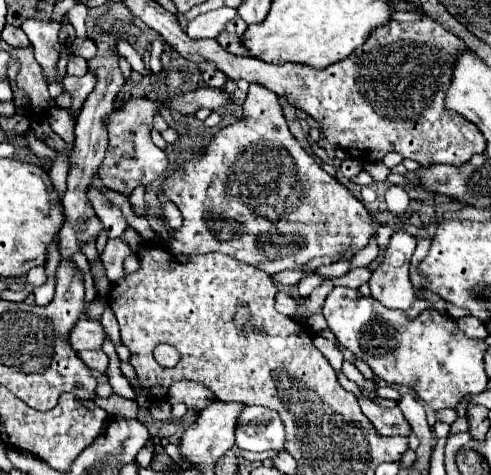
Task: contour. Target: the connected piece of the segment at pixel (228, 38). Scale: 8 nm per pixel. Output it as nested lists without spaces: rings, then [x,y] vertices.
[[[241,18],[237,22],[231,22],[229,28],[223,30],[221,38],[217,38],[221,42],[221,46],[225,46],[227,50],[231,50],[233,54],[241,54],[241,56],[249,56],[245,46],[243,46],[243,34],[245,34],[247,26],[245,22],[241,22]]]

